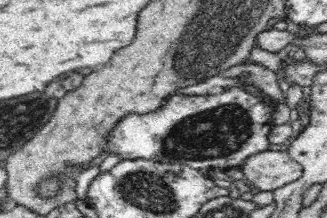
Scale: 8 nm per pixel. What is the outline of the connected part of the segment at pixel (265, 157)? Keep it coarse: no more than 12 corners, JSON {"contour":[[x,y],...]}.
{"contour":[[288,152],[249,156],[239,170],[261,192],[295,182],[303,167]]}

